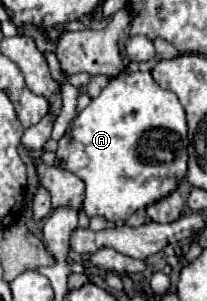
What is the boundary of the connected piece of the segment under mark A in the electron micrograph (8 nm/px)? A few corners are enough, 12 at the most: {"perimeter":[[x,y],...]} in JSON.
{"perimeter":[[111,77],[59,139],[81,211],[117,223],[187,175],[185,109]]}

